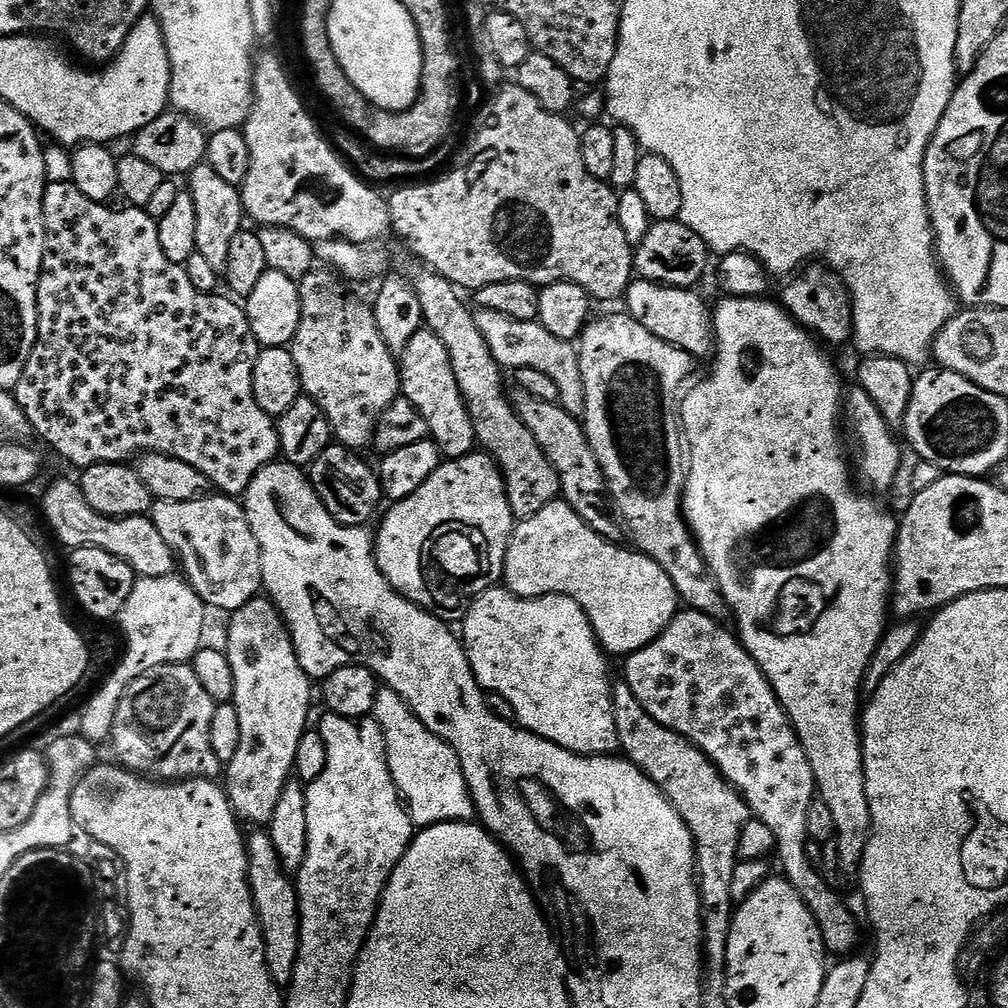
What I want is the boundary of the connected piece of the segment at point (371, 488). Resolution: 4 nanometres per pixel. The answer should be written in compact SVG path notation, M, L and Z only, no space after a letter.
M339 442L329 444L322 454L310 466L312 489L318 494L322 506L340 524L364 526L376 512L376 507L382 504L380 477L377 469L372 468L363 460L363 455L357 454L351 448L345 448Z

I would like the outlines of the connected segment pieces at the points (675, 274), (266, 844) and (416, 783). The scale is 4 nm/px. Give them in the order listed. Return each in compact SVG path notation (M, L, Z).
M683 219L658 220L646 230L646 238L642 238L642 242L635 245L634 272L639 279L649 280L655 284L665 284L671 288L695 289L696 283L703 278L704 271L708 268L708 252L710 252L709 244L702 242L702 238L694 234L694 230L686 226Z
M256 830L246 840L248 850L248 885L252 891L252 901L256 907L256 917L260 919L260 933L264 939L266 966L277 986L287 986L292 982L294 966L298 962L300 949L300 898L296 894L293 877L280 864L274 842L270 842L267 831Z
M387 686L377 687L376 701L372 707L372 716L378 722L378 726L384 735L386 742L386 754L390 774L396 783L403 803L408 810L408 817L412 819L417 829L429 828L435 824L446 822L472 822L477 819L476 807L472 801L470 790L466 786L466 778L462 774L462 766L458 762L458 754L438 734L434 734L416 717L410 710L408 703L399 696L393 688Z

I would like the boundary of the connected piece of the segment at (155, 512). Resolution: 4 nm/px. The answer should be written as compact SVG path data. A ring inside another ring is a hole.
M205 494L190 502L156 500L150 515L154 526L158 526L158 534L172 547L179 567L184 567L188 583L209 609L221 608L231 614L257 599L262 588L260 547L243 507L235 499Z

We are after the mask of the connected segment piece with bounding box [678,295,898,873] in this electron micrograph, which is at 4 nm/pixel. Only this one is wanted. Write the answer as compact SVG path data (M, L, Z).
M725 295L724 300L720 300L710 312L710 323L714 333L714 359L711 361L712 373L708 376L708 381L705 384L696 384L692 389L685 391L682 396L682 403L678 408L678 419L682 425L682 439L686 445L686 475L684 477L684 499L682 507L684 509L684 520L688 523L688 528L692 532L692 539L695 540L697 546L700 547L700 552L704 556L704 561L708 564L708 571L711 572L712 577L716 580L716 585L720 587L720 592L724 595L724 600L728 604L728 611L731 619L736 619L735 631L738 633L738 639L744 645L754 658L754 662L758 667L764 671L764 677L770 682L770 686L774 690L774 694L778 698L778 702L784 708L784 712L790 718L790 722L794 726L794 730L800 739L800 745L806 750L808 761L810 762L810 770L814 770L814 778L816 779L816 791L818 799L826 802L827 808L830 809L830 815L834 817L834 830L836 835L834 837L834 845L836 844L836 853L834 859L839 864L839 867L845 872L855 873L860 867L864 851L868 845L868 836L872 832L872 819L870 818L870 806L866 798L866 782L864 781L864 746L862 743L862 688L864 683L864 675L870 666L870 658L874 654L874 650L878 646L878 642L884 637L884 630L886 621L890 616L890 585L894 579L893 573L890 571L890 565L894 560L894 549L896 547L896 530L898 527L897 517L891 516L882 505L871 495L863 496L860 492L855 492L852 489L852 484L848 481L848 464L850 468L850 460L844 457L844 444L840 441L840 432L842 436L842 391L840 392L840 376L832 368L832 364L828 361L828 356L823 352L825 349L814 339L812 333L806 331L802 325L791 316L783 304L777 302L775 299L757 298L755 296L730 296Z

